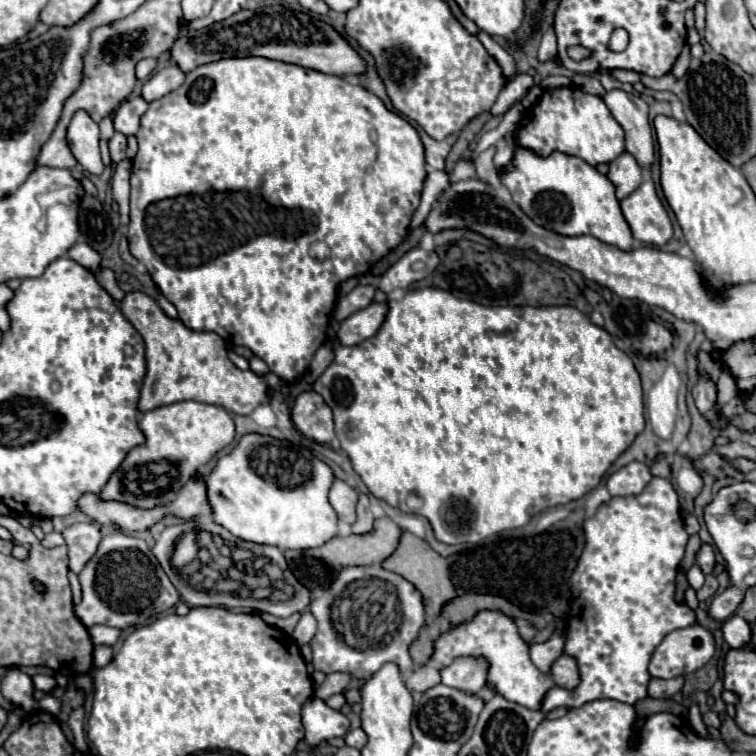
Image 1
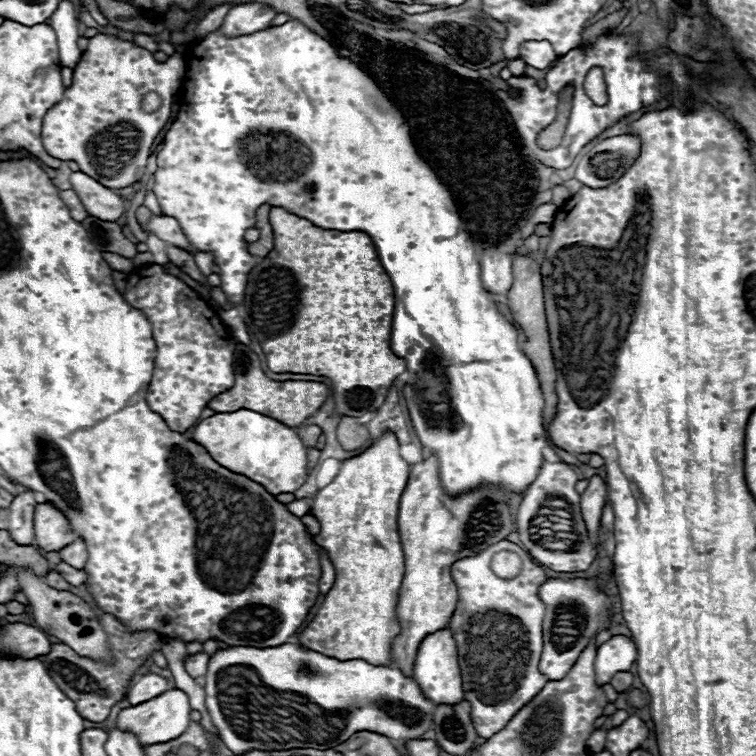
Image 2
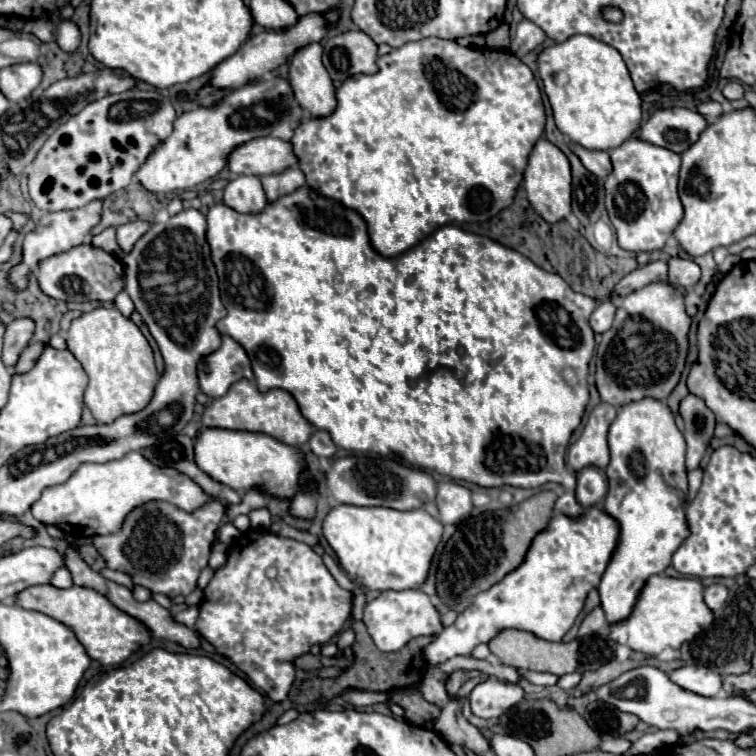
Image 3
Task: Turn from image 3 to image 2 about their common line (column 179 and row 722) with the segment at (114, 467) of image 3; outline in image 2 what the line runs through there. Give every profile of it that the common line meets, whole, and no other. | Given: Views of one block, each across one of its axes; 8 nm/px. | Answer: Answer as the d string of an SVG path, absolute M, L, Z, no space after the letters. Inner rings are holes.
M504 540L472 558L454 562L452 578L458 586L458 606L452 614L450 630L458 644L464 698L470 702L476 734L490 738L548 682L538 670L544 648L542 622L546 612L538 592L548 576L520 546ZM500 550L516 552L522 558L522 572L512 580L502 580L490 570L490 560ZM490 612L496 612L494 620L480 620Z

